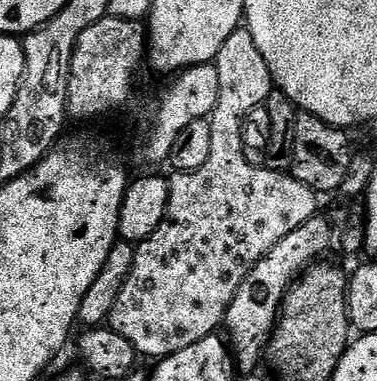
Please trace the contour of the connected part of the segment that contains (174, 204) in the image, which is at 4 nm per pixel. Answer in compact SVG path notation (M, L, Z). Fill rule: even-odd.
M245 29L229 33L229 41L221 45L221 53L217 53L214 64L221 90L217 109L213 109L209 120L213 133L209 157L201 169L170 176L165 217L153 234L136 246L133 269L125 281L125 289L121 289L121 297L117 297L117 305L113 305L109 320L112 331L125 337L140 356L148 355L151 361L189 349L189 345L197 345L197 341L216 334L223 327L223 318L241 281L249 277L249 269L253 269L277 241L289 237L293 229L301 229L301 225L320 210L320 196L309 189L309 185L301 185L301 181L285 171L271 171L266 165L254 167L243 152L241 125L247 114L266 104L273 90L269 65L265 65L265 57L261 57L253 33Z

